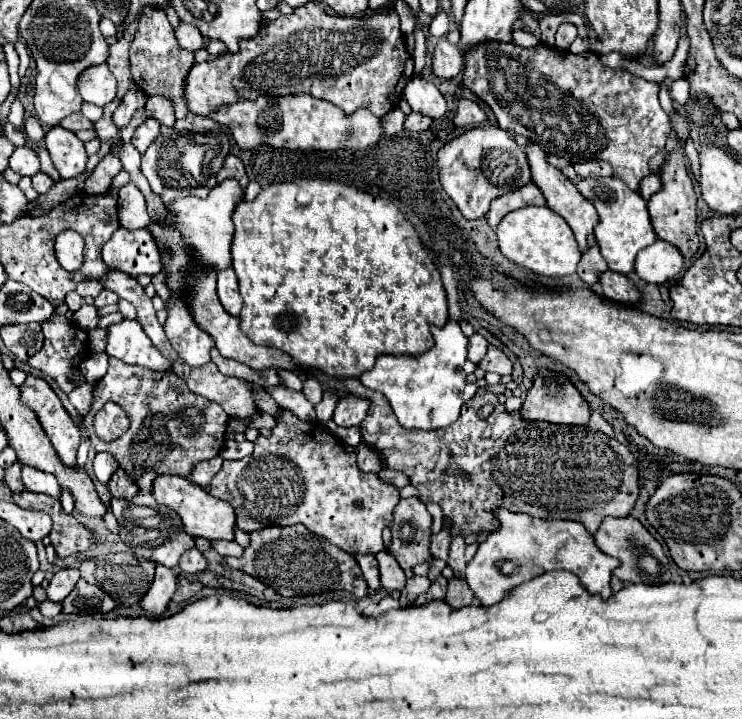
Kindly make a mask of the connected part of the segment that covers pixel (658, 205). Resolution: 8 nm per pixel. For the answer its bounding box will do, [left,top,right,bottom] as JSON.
[648,148,700,260]

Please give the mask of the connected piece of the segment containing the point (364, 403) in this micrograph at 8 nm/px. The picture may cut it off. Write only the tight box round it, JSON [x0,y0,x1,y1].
[332,396,368,428]

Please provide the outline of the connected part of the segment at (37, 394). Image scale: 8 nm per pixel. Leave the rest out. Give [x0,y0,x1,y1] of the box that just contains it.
[20,374,82,468]

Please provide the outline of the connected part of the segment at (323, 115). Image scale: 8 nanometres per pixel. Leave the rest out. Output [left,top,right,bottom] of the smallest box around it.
[208,94,382,150]

